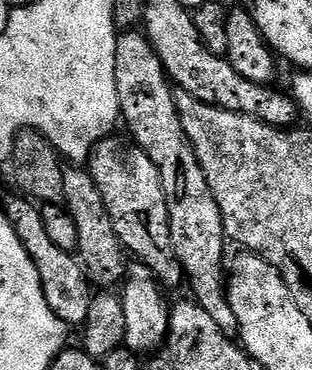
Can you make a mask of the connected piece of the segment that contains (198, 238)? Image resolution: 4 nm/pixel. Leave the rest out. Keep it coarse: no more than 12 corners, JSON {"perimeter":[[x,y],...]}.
{"perimeter":[[147,35],[116,37],[122,121],[165,188],[194,301],[239,333],[229,239]]}

